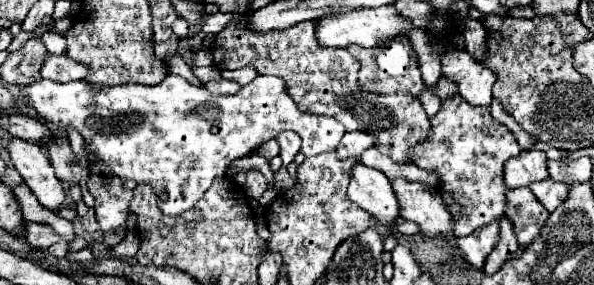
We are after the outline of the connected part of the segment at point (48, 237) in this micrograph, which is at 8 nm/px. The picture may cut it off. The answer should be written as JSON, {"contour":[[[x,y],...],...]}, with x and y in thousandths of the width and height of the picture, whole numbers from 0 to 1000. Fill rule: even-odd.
{"contour":[[[39,779],[39,821],[52,863],[76,877],[103,842],[103,828],[82,786],[66,786],[66,779]]]}

